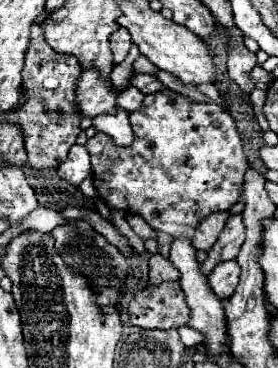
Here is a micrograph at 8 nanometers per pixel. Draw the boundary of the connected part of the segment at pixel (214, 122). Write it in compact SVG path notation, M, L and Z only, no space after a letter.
M165 88L165 90L159 90L159 92L155 92L155 94L147 94L147 96L145 96L143 106L141 106L137 112L131 114L131 126L133 126L133 134L135 134L135 140L133 140L131 146L117 146L117 144L113 142L113 138L107 136L105 132L97 132L97 134L95 134L93 138L89 138L87 144L85 144L85 148L89 150L91 158L93 186L95 186L95 190L97 190L97 198L99 198L101 202L105 202L105 206L107 206L109 210L119 210L119 212L123 212L123 214L133 214L133 212L137 212L137 216L141 216L147 223L151 222L151 227L154 229L163 231L169 234L169 236L173 236L173 238L185 236L187 240L191 240L193 234L195 234L195 230L197 230L197 226L199 226L199 222L201 222L205 216L213 214L213 212L229 210L229 208L237 202L237 198L239 198L239 186L243 184L245 172L247 172L247 168L249 168L249 160L247 160L247 156L245 156L245 152L243 152L243 142L241 142L241 136L239 136L239 132L237 132L237 128L235 128L235 120L231 118L229 112L221 110L221 106L217 106L217 104L197 104L197 102L191 102L191 100L187 100L185 96L181 96L181 94L177 94L177 92Z

